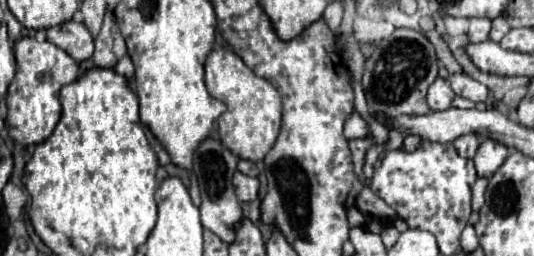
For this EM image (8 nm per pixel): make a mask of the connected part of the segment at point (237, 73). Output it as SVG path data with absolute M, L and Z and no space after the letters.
M216 49L206 59L208 93L226 103L226 113L218 119L220 141L240 159L262 161L272 149L282 125L282 97L272 83L258 77L234 51Z

